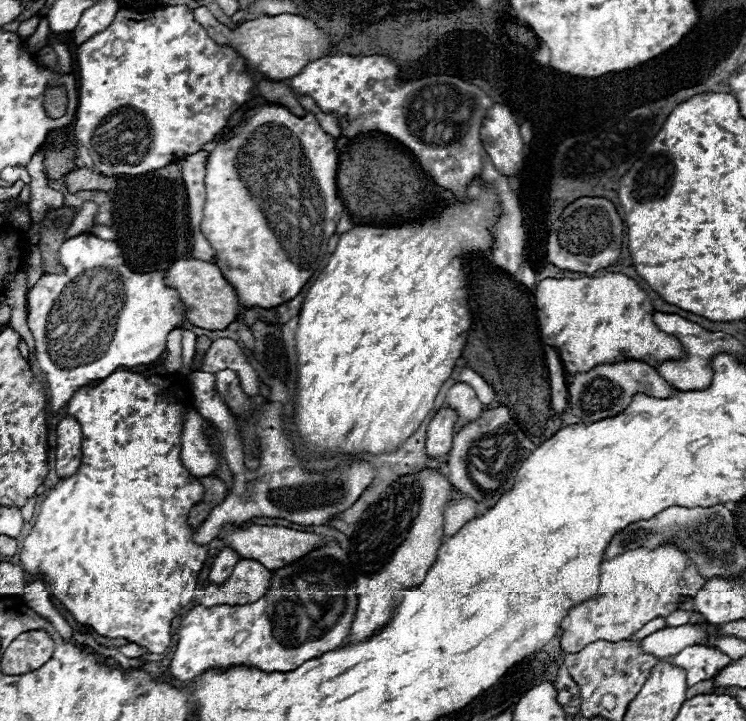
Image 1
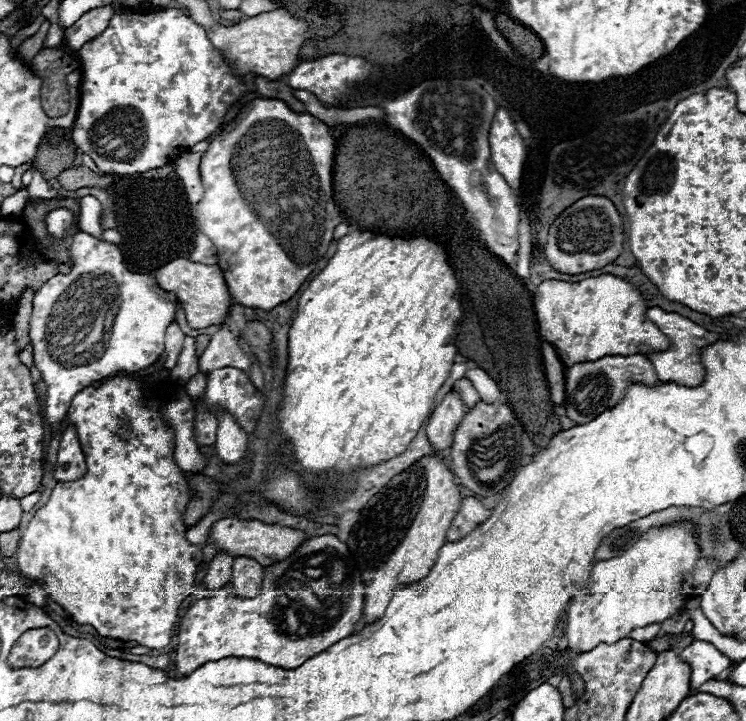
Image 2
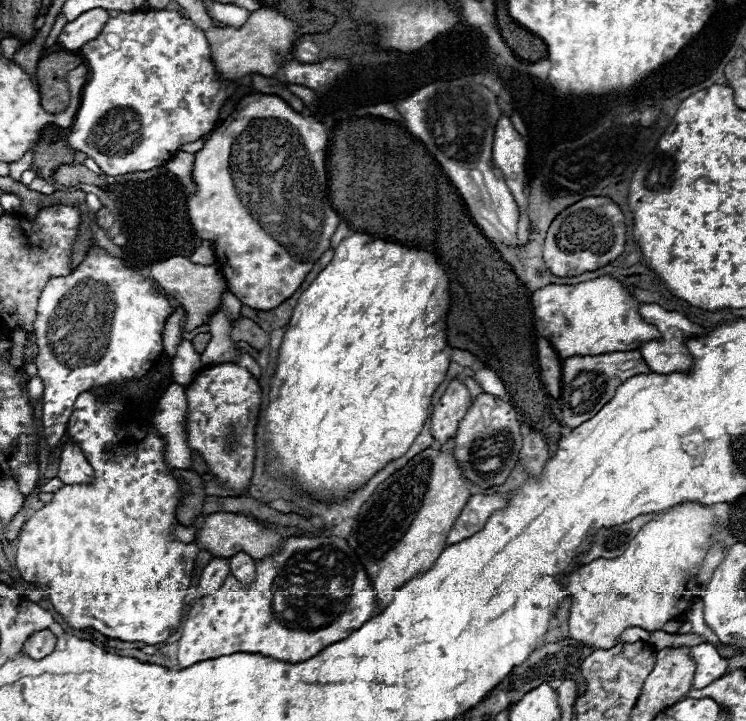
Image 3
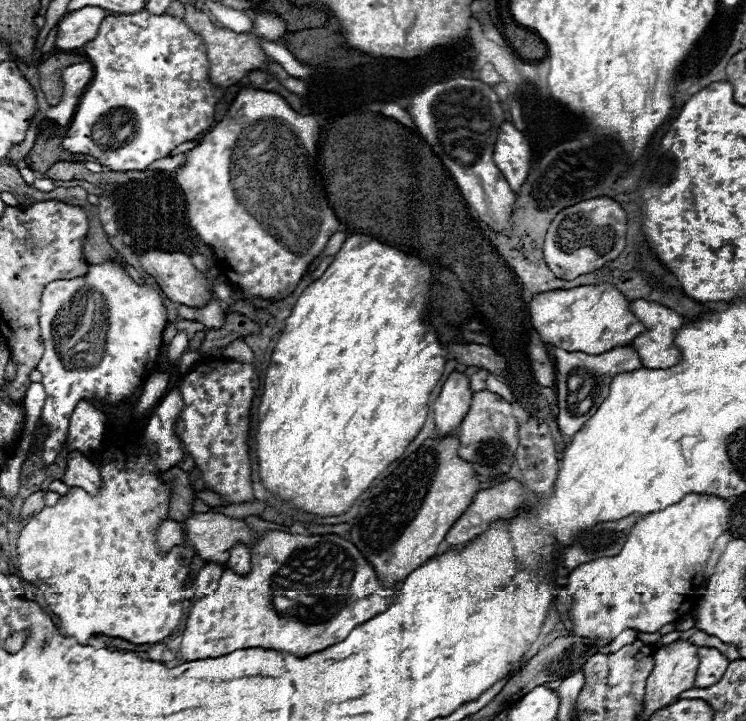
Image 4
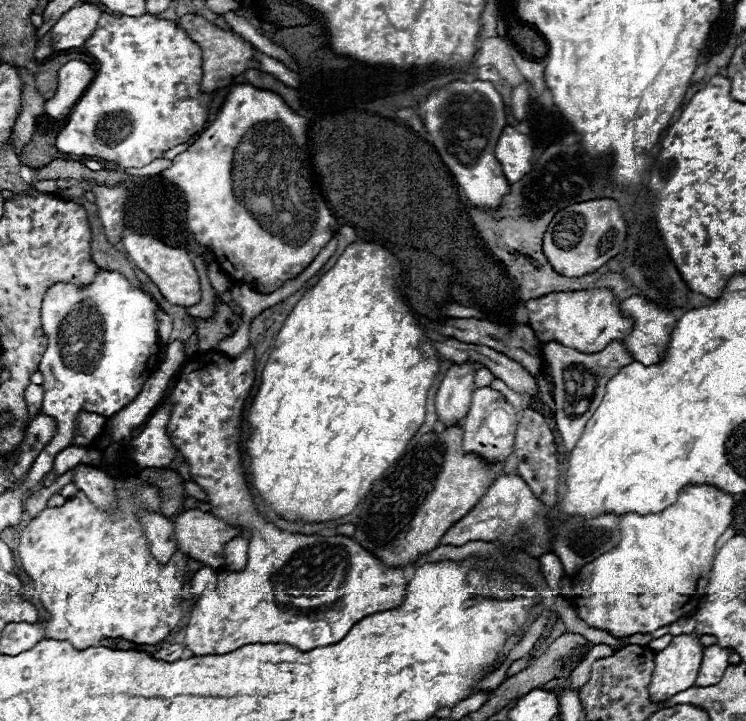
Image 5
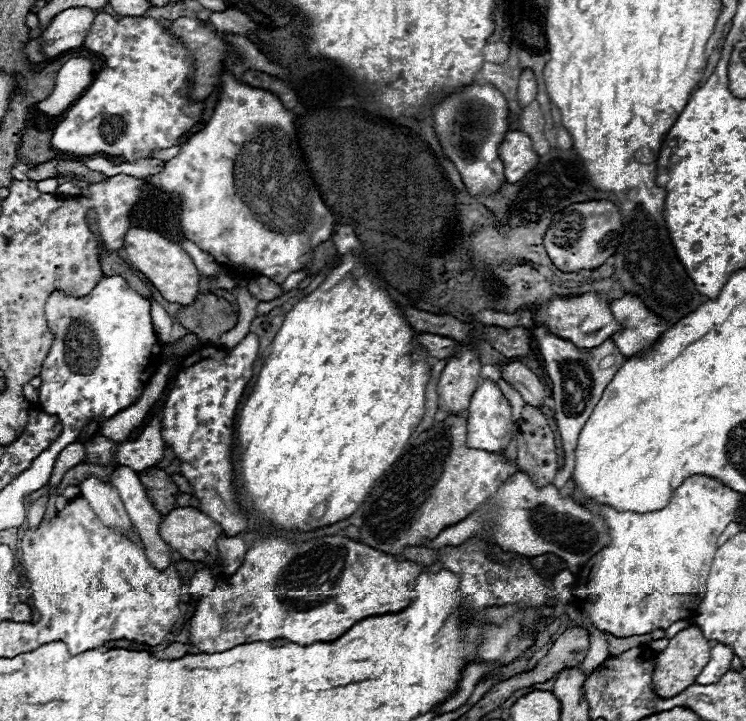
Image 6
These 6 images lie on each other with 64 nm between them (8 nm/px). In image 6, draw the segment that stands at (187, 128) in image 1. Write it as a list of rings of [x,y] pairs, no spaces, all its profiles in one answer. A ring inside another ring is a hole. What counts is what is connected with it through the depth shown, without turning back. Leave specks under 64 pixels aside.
[[[98,14],[84,46],[102,56],[106,68],[60,116],[50,140],[54,148],[84,156],[124,156],[126,162],[134,162],[148,158],[150,150],[174,146],[200,122],[202,102],[188,102],[192,58],[156,20],[132,16],[116,20],[110,14]]]

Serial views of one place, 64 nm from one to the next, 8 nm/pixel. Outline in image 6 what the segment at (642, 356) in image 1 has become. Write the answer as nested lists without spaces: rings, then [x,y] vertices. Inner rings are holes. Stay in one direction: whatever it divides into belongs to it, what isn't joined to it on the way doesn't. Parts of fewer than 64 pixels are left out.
[[[588,292],[582,296],[570,296],[570,298],[554,298],[550,304],[538,310],[536,322],[538,326],[546,324],[550,332],[554,332],[560,338],[570,340],[578,348],[596,348],[604,340],[608,340],[614,332],[620,330],[620,324],[614,320],[610,312],[610,300],[594,292]]]

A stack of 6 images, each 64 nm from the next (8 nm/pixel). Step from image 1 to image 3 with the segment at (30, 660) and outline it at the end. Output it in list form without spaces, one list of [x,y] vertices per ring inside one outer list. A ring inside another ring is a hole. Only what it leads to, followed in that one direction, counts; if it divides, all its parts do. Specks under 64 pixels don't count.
[[[42,630],[42,632],[34,634],[34,636],[26,642],[24,650],[26,650],[32,658],[40,660],[40,658],[48,656],[48,654],[54,650],[54,644],[56,644],[56,636],[54,636],[50,630]]]

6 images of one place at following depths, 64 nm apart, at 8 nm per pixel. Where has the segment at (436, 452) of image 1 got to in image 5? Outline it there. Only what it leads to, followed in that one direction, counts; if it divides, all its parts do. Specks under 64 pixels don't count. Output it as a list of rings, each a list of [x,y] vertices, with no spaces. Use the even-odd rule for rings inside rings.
[[[470,360],[452,364],[446,370],[436,394],[436,414],[446,426],[460,422],[468,414],[472,392],[476,390],[474,374],[474,362]]]

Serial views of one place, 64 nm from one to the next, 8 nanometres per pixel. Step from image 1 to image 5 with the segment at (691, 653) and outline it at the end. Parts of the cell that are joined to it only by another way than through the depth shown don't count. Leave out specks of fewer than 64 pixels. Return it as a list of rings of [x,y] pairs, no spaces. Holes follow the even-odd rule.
[[[718,644],[708,646],[704,652],[704,660],[702,660],[696,684],[716,684],[730,664],[728,658],[730,658],[728,648],[722,648]]]

